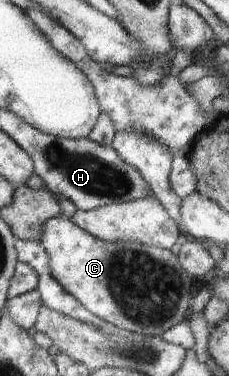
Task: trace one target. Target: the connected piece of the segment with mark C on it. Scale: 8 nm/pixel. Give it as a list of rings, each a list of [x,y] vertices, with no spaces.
[[[66,216],[50,218],[40,240],[50,258],[52,276],[91,314],[112,324],[118,331],[158,337],[186,320],[192,300],[192,278],[169,249],[132,242],[105,242],[80,228]]]

